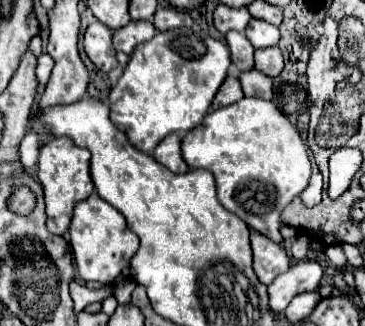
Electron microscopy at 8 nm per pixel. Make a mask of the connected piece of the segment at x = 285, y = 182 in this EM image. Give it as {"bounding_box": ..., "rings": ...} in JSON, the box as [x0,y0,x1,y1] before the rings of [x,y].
{"bounding_box":[182,97,310,247],"rings":[[[244,97],[234,105],[212,111],[202,119],[198,127],[186,133],[186,137],[182,139],[182,155],[190,167],[202,167],[214,173],[218,199],[228,211],[236,213],[248,227],[284,247],[284,239],[280,235],[280,213],[296,195],[300,195],[308,187],[310,159],[298,129],[286,119],[286,115],[280,113],[280,109],[272,101]]]}

